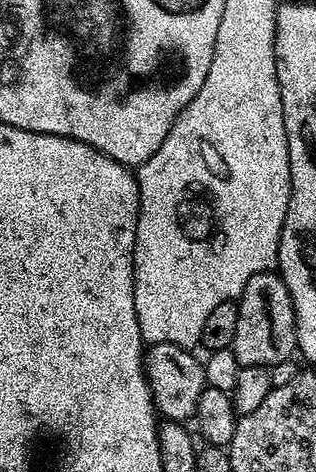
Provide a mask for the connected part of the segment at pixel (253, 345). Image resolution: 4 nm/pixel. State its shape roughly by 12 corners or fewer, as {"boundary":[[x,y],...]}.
{"boundary":[[276,271],[247,278],[231,351],[243,368],[293,360],[291,294]]}

